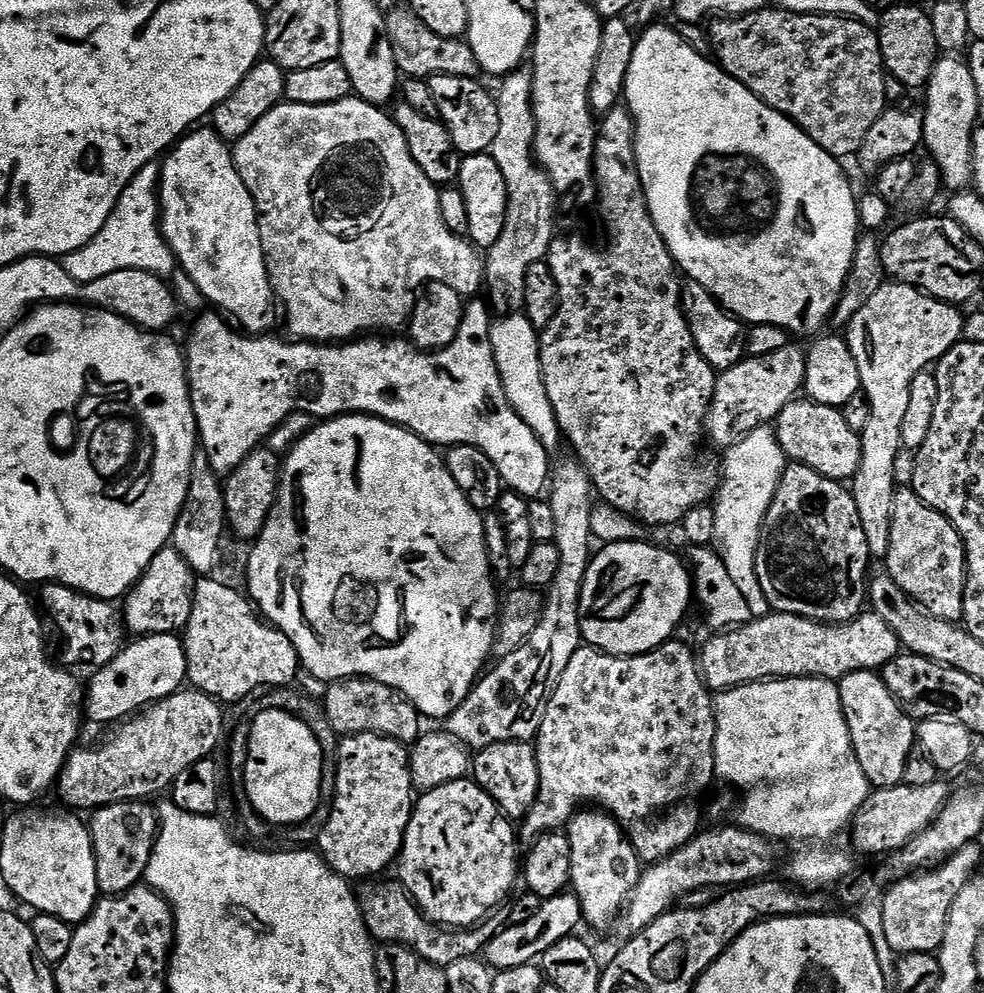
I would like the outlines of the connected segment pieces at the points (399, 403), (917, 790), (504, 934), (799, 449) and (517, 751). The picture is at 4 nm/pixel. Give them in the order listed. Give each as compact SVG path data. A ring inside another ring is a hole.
M480 298L473 299L471 303L465 307L464 316L461 319L461 325L458 326L457 336L454 340L444 348L429 352L420 351L404 338L403 340L388 341L380 340L384 338L357 338L347 342L337 342L335 344L313 344L295 338L283 338L284 340L279 340L276 334L241 334L239 331L236 331L237 333L232 332L233 325L229 323L223 315L208 310L205 316L197 318L196 325L192 328L192 337L188 340L188 348L186 344L188 389L192 391L192 409L196 415L196 430L198 433L199 447L207 454L210 466L215 472L218 474L229 474L234 471L250 453L259 449L261 445L267 441L268 437L271 436L272 430L274 428L279 428L282 421L285 420L291 412L305 412L314 418L331 418L333 416L346 416L349 414L377 416L379 420L386 420L389 424L396 424L399 428L405 428L406 431L422 437L427 444L433 446L441 446L440 444L444 444L443 446L465 444L466 446L481 448L486 454L486 458L490 458L490 462L494 462L498 474L509 489L516 488L517 494L524 496L523 498L539 497L550 484L550 460L548 464L550 452L549 449L545 448L544 443L536 437L534 430L530 430L530 426L526 426L526 422L522 422L522 418L518 418L518 414L510 406L510 402L506 398L506 390L502 386L502 378L498 374L498 366L494 362L494 346L492 345L492 325L494 323L494 316L490 311L489 305L485 303L485 301L484 304L480 301Z
M937 778L930 786L910 786L902 783L893 788L877 788L869 791L866 802L850 821L852 844L864 856L887 857L906 847L922 830L926 830L938 818L942 806L948 800L950 788Z
M565 890L559 896L551 896L541 903L538 914L521 924L508 924L501 932L497 931L482 949L482 959L489 968L505 972L514 966L526 966L539 961L554 942L562 942L562 938L573 935L576 927L582 924L580 900L571 891Z
M793 398L776 417L774 431L789 461L810 466L831 480L848 482L855 476L861 458L860 433L846 426L841 409L817 404L811 398Z
M523 740L498 742L475 753L470 769L471 779L500 807L501 812L513 822L523 821L530 806L538 798L538 758L535 747Z

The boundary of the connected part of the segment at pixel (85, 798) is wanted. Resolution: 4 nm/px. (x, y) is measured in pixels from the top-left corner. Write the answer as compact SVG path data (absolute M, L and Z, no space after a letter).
M181 690L156 704L149 704L139 714L123 721L105 744L100 744L97 748L80 746L72 751L60 772L56 791L58 790L63 802L69 804L66 806L72 810L95 810L107 804L144 802L152 798L148 796L156 796L159 792L167 793L174 778L178 778L182 770L190 770L194 762L202 762L213 755L212 751L219 746L220 739L224 736L223 710L225 711L221 701L195 690Z

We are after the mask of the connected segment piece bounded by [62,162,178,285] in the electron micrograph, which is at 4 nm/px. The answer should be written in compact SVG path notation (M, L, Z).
M156 162L142 166L142 170L134 174L126 190L122 190L122 194L116 199L110 218L106 218L106 226L102 226L102 230L98 230L98 234L94 234L94 238L86 246L68 252L62 257L66 274L70 274L70 278L74 278L76 283L89 284L98 278L106 278L106 274L114 274L118 270L142 270L161 278L168 278L172 271L174 273L177 271L176 255L160 233L160 169L161 165Z

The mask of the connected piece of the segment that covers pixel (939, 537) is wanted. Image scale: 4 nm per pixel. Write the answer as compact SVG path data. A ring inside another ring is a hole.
M911 487L894 494L894 514L890 526L890 544L886 571L898 582L908 599L919 604L931 616L953 622L964 618L964 543L954 526L938 510L928 508Z

